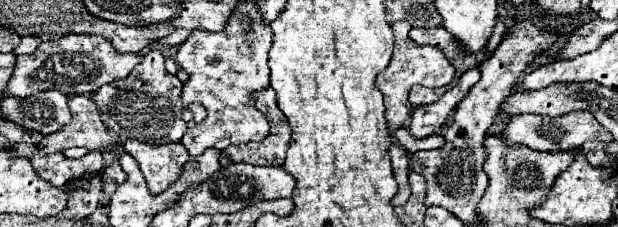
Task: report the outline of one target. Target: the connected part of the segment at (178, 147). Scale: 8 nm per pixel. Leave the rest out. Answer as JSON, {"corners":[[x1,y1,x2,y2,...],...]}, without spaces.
{"corners":[[128,140,124,150,136,158,150,194,160,194,172,182,176,182,182,174,182,166,190,160,190,154,182,144,150,146,144,142]]}

